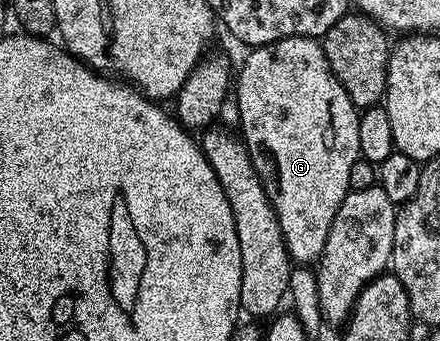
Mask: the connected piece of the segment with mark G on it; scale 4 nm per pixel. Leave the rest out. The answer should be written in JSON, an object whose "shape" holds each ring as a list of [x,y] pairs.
{"shape":[[[286,38],[285,40],[277,40],[273,44],[256,46],[248,54],[251,55],[244,60],[243,67],[240,70],[238,67],[237,81],[233,86],[233,93],[240,106],[240,124],[238,129],[241,131],[241,139],[248,150],[249,156],[252,158],[253,168],[256,169],[257,176],[264,186],[265,196],[268,197],[269,204],[272,205],[273,212],[276,213],[277,224],[280,225],[281,236],[284,237],[284,243],[290,254],[291,262],[295,264],[298,264],[298,262],[315,264],[318,263],[321,252],[325,248],[325,240],[329,238],[329,228],[333,224],[333,216],[337,216],[337,208],[341,208],[345,196],[353,186],[351,173],[355,170],[355,162],[358,163],[360,161],[359,145],[357,144],[357,124],[359,123],[360,111],[349,100],[345,88],[341,88],[337,76],[333,76],[333,72],[329,68],[329,60],[325,56],[322,45],[316,39]]]}

